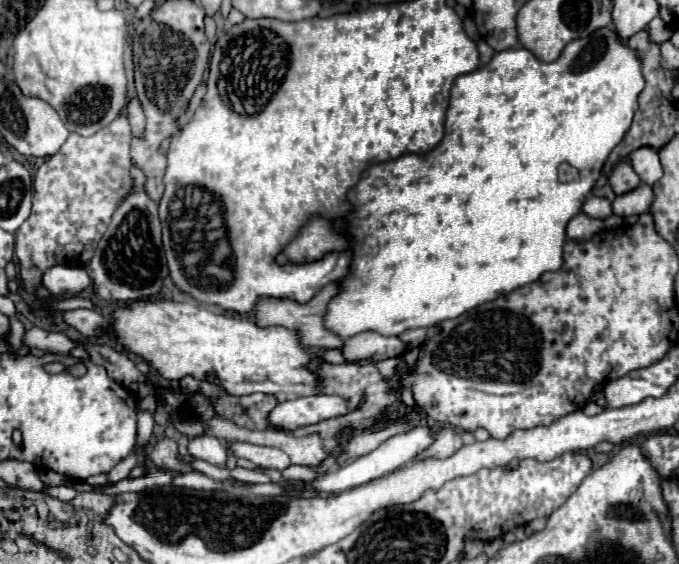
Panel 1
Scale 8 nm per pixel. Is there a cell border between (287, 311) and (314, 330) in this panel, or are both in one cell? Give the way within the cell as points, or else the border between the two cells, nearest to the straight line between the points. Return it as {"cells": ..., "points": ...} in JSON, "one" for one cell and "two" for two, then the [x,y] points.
{"cells":"one","points":[[302,320]]}

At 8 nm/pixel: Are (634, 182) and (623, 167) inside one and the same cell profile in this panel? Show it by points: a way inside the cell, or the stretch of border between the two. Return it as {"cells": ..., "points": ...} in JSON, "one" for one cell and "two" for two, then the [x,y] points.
{"cells":"one","points":[[628,175]]}

